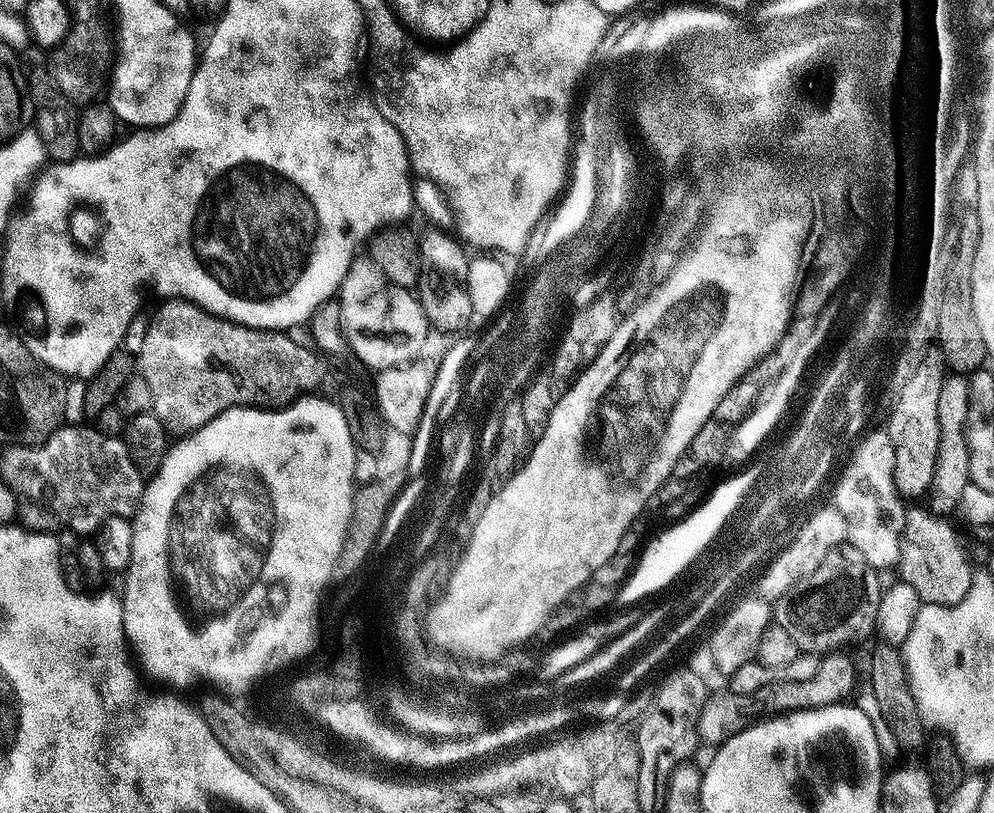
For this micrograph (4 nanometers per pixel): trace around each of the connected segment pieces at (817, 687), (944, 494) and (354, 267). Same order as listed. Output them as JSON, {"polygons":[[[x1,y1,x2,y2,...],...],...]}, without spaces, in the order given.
{"polygons":[[[844,650,827,653,821,659,818,670,814,670,814,674,806,678,806,682,775,683,766,688,759,688,753,696,743,696,731,690,713,691,708,701,704,703,700,721,696,727,701,741,705,745,708,743,712,744,711,746,719,746,743,728,748,727,749,724,759,721,761,717,771,718,786,712,805,712,811,708,821,709,831,704,847,701,857,691,857,688,856,664,846,653,847,651]],[[948,374,944,377,942,384,942,394,938,397,938,422,940,423,940,441,938,442,938,462,934,466,934,478,930,482,928,491,926,493,926,504,931,511,935,512,937,516,944,518,949,514,947,512,955,513,959,509,962,502,962,493,966,490,966,486,972,483,970,478,970,454,968,453,968,411,970,410,970,386,968,385,969,377,964,374]],[[356,258,345,268,338,289,338,303,343,327,349,333,361,332,364,338,387,336,398,344,400,336,401,348,399,344,398,352,405,361,417,359,423,353,420,351,428,340,430,325,419,299,409,289,391,284,372,260]]]}

